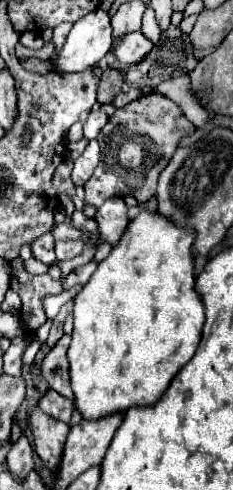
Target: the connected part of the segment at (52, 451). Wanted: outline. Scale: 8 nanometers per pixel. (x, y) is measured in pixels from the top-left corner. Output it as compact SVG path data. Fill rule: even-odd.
M33 407L27 415L27 425L33 433L33 443L39 459L51 471L57 469L63 453L63 445L69 433L69 425L57 419L51 419L39 407Z

